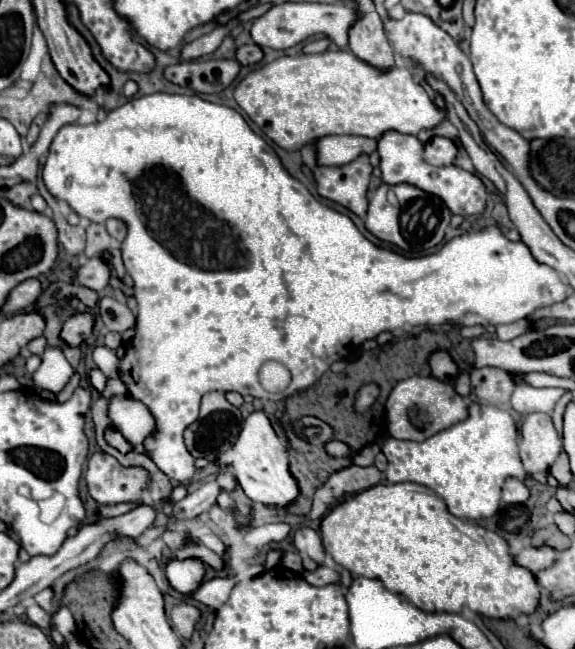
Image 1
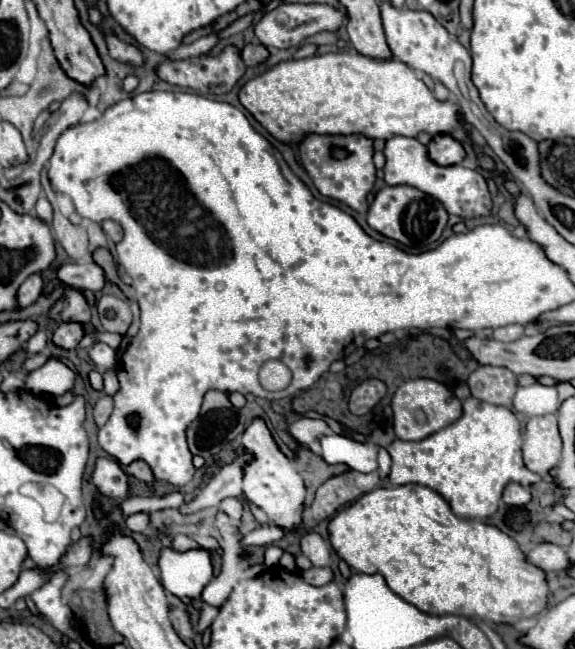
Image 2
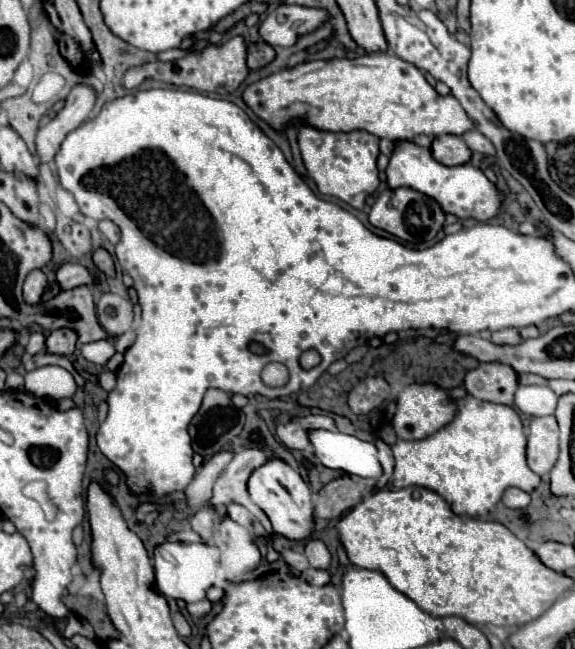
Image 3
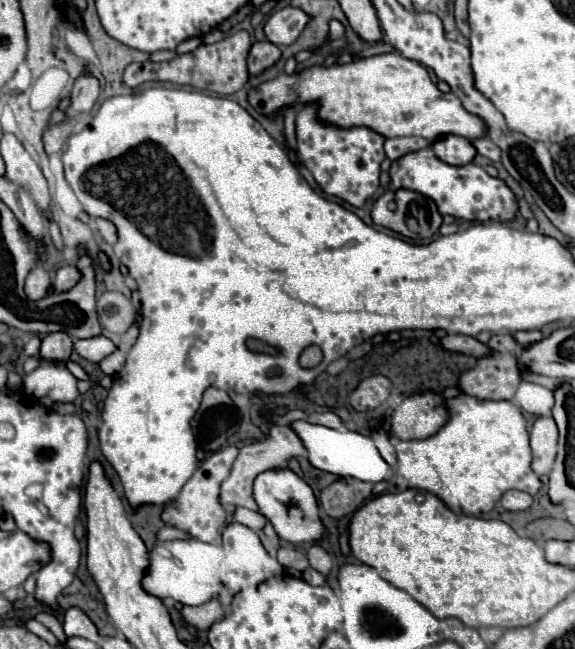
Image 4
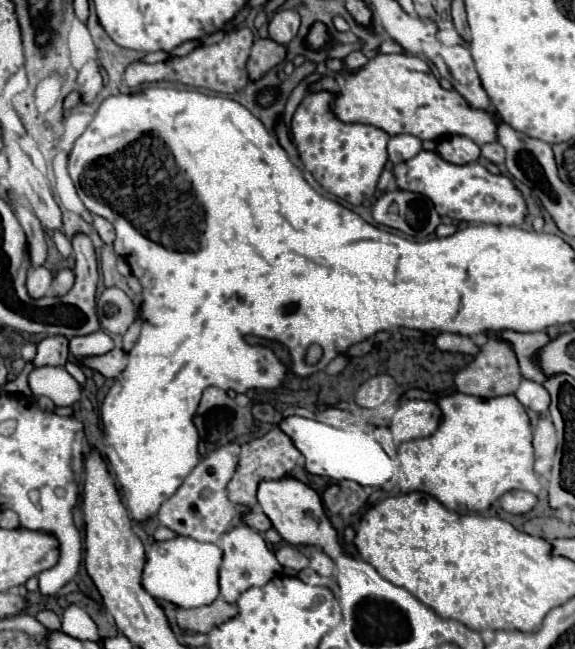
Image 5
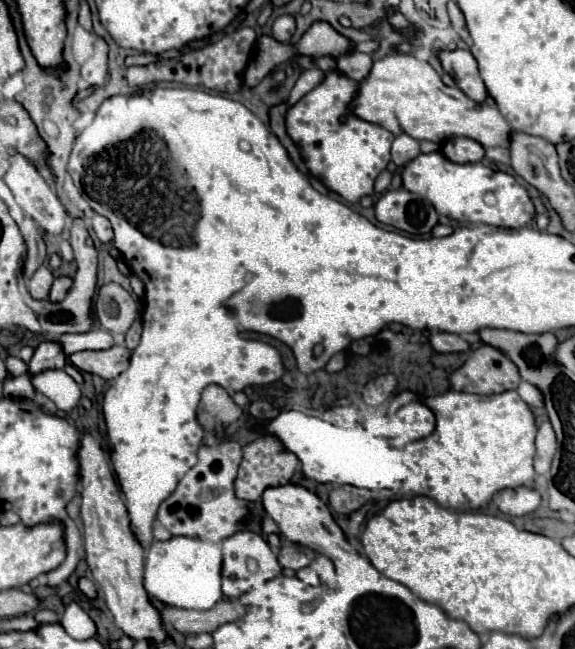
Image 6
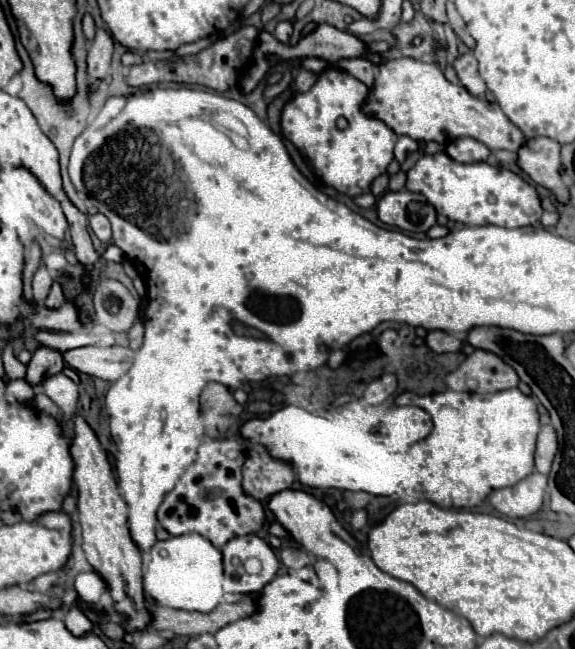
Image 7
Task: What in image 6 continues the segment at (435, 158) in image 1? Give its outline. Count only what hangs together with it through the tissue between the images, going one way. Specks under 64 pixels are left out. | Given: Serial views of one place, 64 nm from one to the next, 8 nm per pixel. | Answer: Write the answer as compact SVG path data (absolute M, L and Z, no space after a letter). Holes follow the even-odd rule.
M450 138L448 142L442 144L442 154L452 162L466 164L466 162L480 162L486 150L472 138Z

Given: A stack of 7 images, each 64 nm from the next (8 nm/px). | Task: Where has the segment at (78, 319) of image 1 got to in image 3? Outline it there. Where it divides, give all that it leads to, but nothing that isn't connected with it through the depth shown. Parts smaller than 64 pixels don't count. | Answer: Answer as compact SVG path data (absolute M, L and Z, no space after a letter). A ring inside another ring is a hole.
M70 328L54 330L46 336L46 352L50 354L60 354L60 356L70 356L76 348L76 332Z

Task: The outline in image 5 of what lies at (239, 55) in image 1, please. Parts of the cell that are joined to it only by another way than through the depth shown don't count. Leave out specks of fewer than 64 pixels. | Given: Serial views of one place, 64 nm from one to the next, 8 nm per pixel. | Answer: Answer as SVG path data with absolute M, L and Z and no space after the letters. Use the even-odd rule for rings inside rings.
M260 38L254 42L248 58L248 76L250 80L262 78L268 70L280 64L286 58L286 46L276 44L270 38Z

